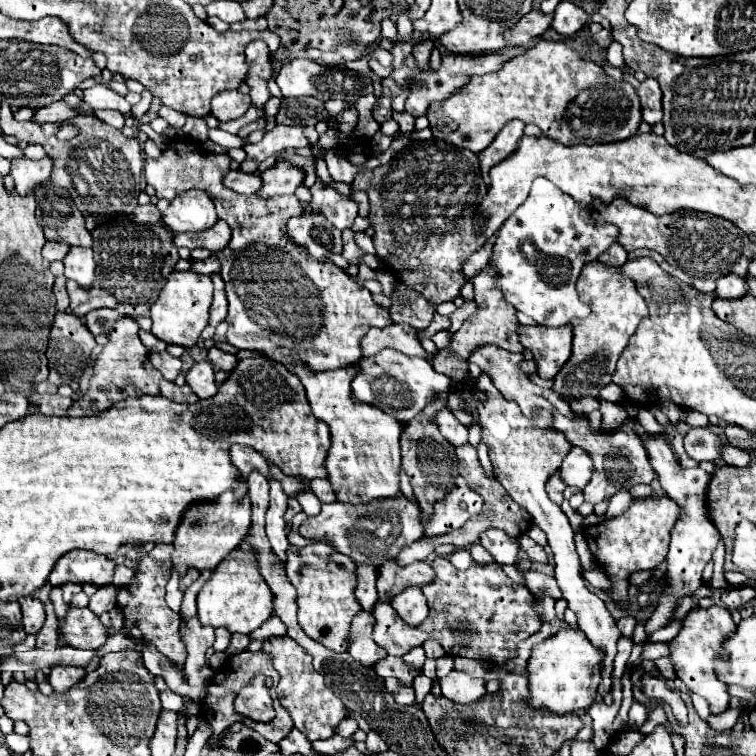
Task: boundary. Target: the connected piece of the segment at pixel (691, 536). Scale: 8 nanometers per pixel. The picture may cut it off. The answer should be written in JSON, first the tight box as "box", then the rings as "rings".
{"box":[645,436,721,634],"rings":[[[649,436],[645,442],[645,450],[649,454],[651,466],[657,472],[657,478],[665,490],[665,494],[681,508],[681,516],[675,522],[675,528],[671,530],[671,544],[669,544],[669,554],[667,554],[667,580],[669,580],[669,590],[665,592],[665,596],[659,600],[657,608],[651,612],[651,618],[645,622],[645,630],[647,634],[651,634],[657,628],[663,628],[671,616],[671,612],[677,606],[677,600],[681,596],[693,594],[701,584],[701,572],[705,568],[705,564],[711,560],[713,550],[717,548],[721,536],[717,532],[717,528],[711,524],[709,516],[707,516],[707,504],[705,504],[705,496],[707,496],[707,484],[709,484],[709,474],[701,468],[695,470],[685,470],[679,466],[671,446],[667,444],[667,440],[663,440],[663,436]]]}

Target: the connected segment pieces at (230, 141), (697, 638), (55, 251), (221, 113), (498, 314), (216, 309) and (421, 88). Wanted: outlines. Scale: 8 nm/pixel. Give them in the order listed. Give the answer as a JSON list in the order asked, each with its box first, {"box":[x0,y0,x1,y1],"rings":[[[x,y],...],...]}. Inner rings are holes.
[{"box":[209,128,245,150],"rings":[[[213,128],[213,130],[209,130],[209,138],[211,138],[215,144],[223,146],[225,150],[229,150],[229,148],[241,148],[241,146],[245,144],[243,138],[233,136],[233,134],[227,134],[227,132],[223,132],[221,128]]]},{"box":[667,604,735,714],"rings":[[[715,604],[711,608],[689,610],[681,622],[679,634],[667,642],[669,652],[671,652],[669,658],[675,666],[677,678],[681,678],[691,692],[703,696],[709,702],[711,714],[719,714],[719,712],[727,710],[727,706],[729,706],[727,686],[717,680],[715,666],[713,666],[713,658],[717,652],[721,652],[721,642],[729,632],[735,632],[735,622],[731,618],[731,612],[727,608]]]},{"box":[43,242,71,262],"rings":[[[47,242],[45,248],[43,248],[43,258],[49,260],[49,262],[63,260],[69,250],[71,250],[69,244],[63,244],[63,242]]]},{"box":[211,90,251,122],"rings":[[[225,90],[213,96],[211,100],[211,114],[219,122],[229,122],[241,118],[251,104],[251,98],[247,94],[241,94],[239,90]]]},{"box":[433,268,523,392],"rings":[[[483,268],[471,282],[475,286],[475,304],[477,310],[473,316],[469,316],[461,328],[451,336],[451,344],[443,350],[439,350],[433,356],[433,368],[435,370],[443,370],[443,374],[447,374],[453,384],[451,384],[451,392],[457,392],[457,388],[461,388],[469,376],[469,356],[471,352],[475,352],[475,348],[479,348],[479,344],[495,344],[499,348],[505,348],[509,352],[523,352],[523,346],[517,340],[517,318],[515,318],[515,308],[511,308],[511,304],[505,302],[503,294],[495,288],[495,272],[489,268]]]},{"box":[209,274,227,326],"rings":[[[219,274],[211,276],[213,284],[215,284],[215,296],[213,296],[213,304],[209,310],[209,324],[217,326],[221,320],[227,318],[227,298],[225,298],[225,284],[223,278]]]},{"box":[381,40,525,118],"rings":[[[409,40],[393,42],[393,46],[389,50],[391,56],[393,56],[393,72],[387,78],[381,78],[381,84],[383,84],[383,96],[397,96],[397,94],[401,94],[407,88],[409,96],[407,96],[407,102],[405,102],[405,112],[409,112],[415,118],[421,116],[421,114],[425,114],[427,108],[429,108],[429,104],[433,100],[445,100],[445,98],[449,98],[457,88],[465,86],[471,76],[495,72],[509,58],[519,56],[519,54],[525,52],[525,48],[517,46],[517,48],[505,48],[503,52],[489,52],[487,56],[451,56],[451,54],[443,54],[439,70],[433,70],[431,66],[427,66],[427,70],[421,70],[419,66],[409,68],[405,64],[407,58],[413,58],[413,46],[415,44],[409,42]]]}]

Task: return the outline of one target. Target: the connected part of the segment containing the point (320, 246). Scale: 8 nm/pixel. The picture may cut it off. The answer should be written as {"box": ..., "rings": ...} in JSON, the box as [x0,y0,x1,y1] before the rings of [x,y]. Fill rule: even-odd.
{"box":[287,214,343,260],"rings":[[[319,214],[291,218],[287,222],[287,236],[319,260],[339,256],[343,250],[341,232]]]}

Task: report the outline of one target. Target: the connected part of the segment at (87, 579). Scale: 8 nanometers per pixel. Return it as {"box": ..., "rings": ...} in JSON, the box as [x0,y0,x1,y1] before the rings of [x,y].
{"box":[49,552,115,588],"rings":[[[67,552],[67,556],[63,556],[59,564],[55,564],[55,572],[51,572],[49,576],[49,584],[63,586],[67,582],[77,582],[103,588],[113,582],[115,568],[115,560],[99,556],[95,552]]]}

